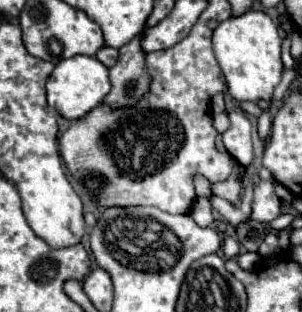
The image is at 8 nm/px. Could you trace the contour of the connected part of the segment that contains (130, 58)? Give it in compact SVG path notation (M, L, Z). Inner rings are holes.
M142 35L134 37L128 45L120 47L118 63L110 69L112 89L102 101L110 109L134 107L150 91L152 77L146 69L146 53L140 41L142 41Z

